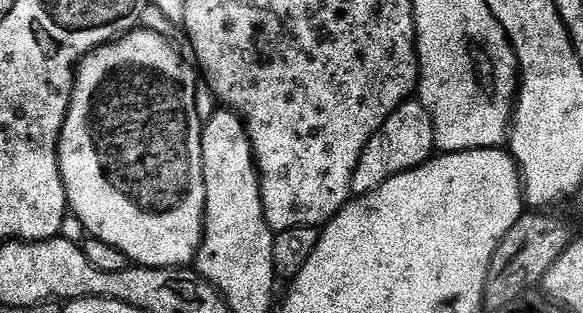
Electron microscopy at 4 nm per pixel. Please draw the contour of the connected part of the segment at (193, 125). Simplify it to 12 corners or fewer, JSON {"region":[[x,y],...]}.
{"region":[[145,27],[92,50],[71,212],[129,262],[204,240],[198,73]]}

